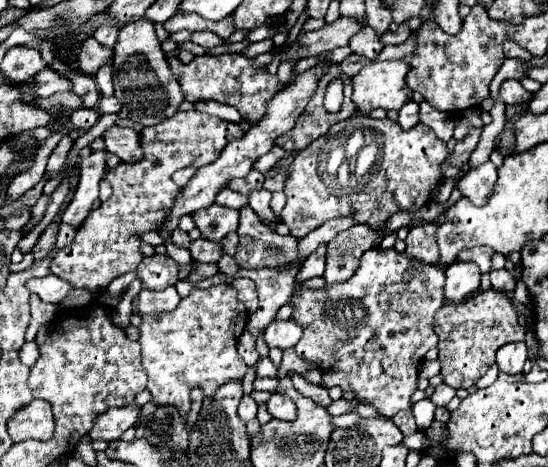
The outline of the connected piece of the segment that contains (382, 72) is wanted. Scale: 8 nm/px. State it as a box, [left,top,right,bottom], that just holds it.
[353,59,411,113]

